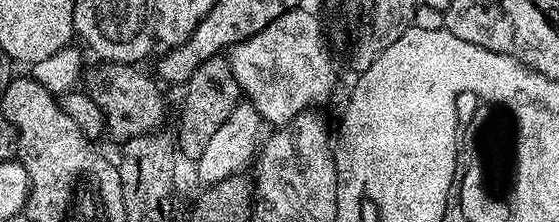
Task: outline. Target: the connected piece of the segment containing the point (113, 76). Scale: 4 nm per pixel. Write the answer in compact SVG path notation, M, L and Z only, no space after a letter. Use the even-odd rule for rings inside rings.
M118 61L97 63L93 70L89 69L84 74L84 92L88 93L91 99L95 99L95 103L99 103L99 111L103 111L105 116L108 136L113 136L117 143L124 143L162 128L165 97L161 94L162 86L152 76L150 77L141 70L141 67L120 65Z

